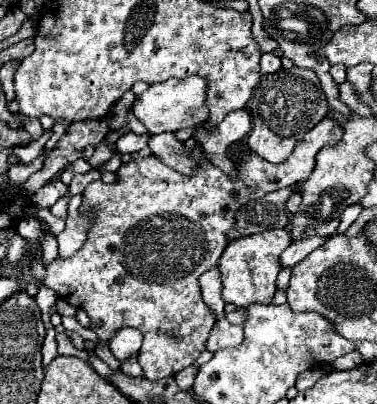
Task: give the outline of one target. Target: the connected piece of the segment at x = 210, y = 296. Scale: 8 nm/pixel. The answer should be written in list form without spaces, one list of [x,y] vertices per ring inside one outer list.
[[[213,267],[209,271],[205,271],[201,277],[199,277],[199,283],[201,283],[201,293],[203,293],[203,299],[205,303],[215,311],[217,319],[225,317],[223,313],[223,299],[221,299],[221,273],[219,273],[219,267]]]

